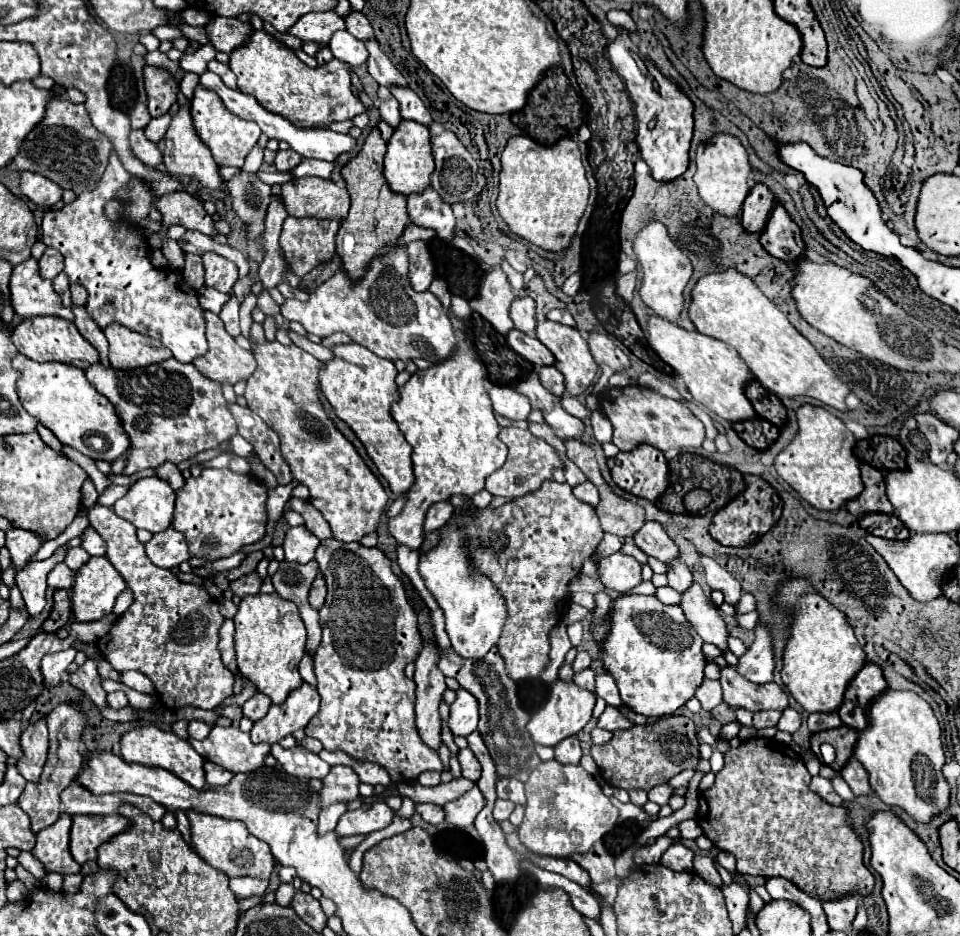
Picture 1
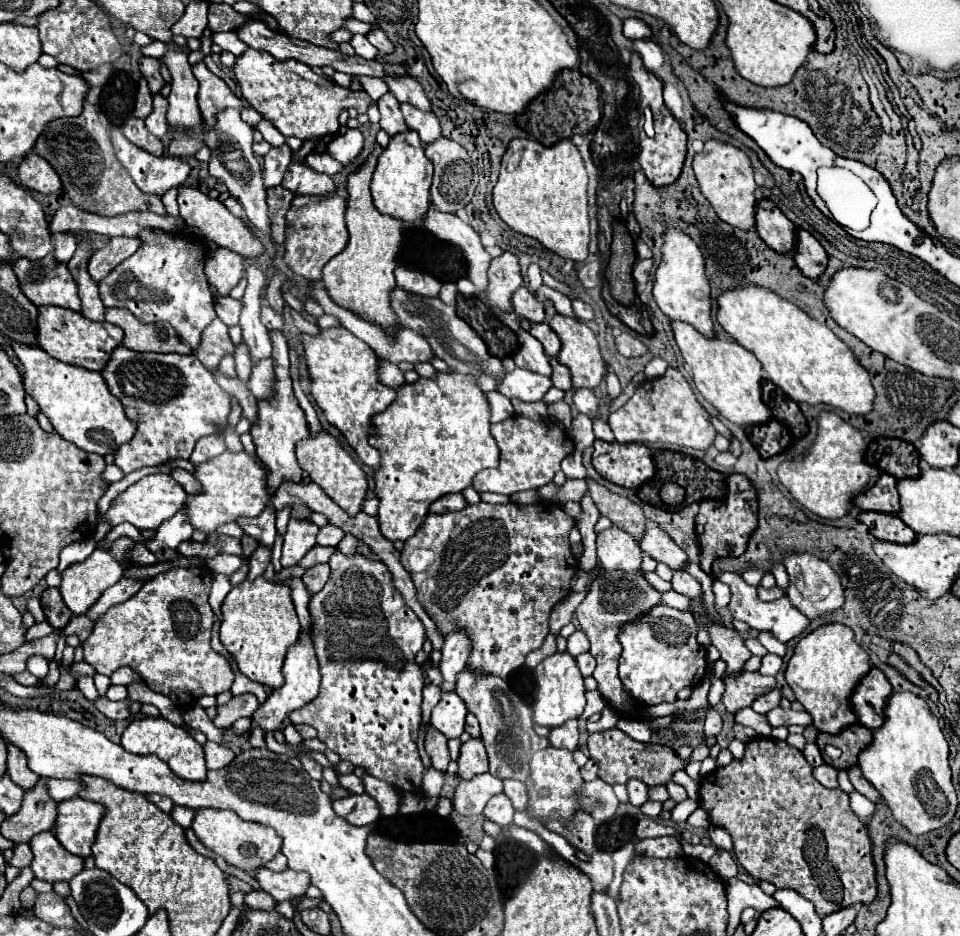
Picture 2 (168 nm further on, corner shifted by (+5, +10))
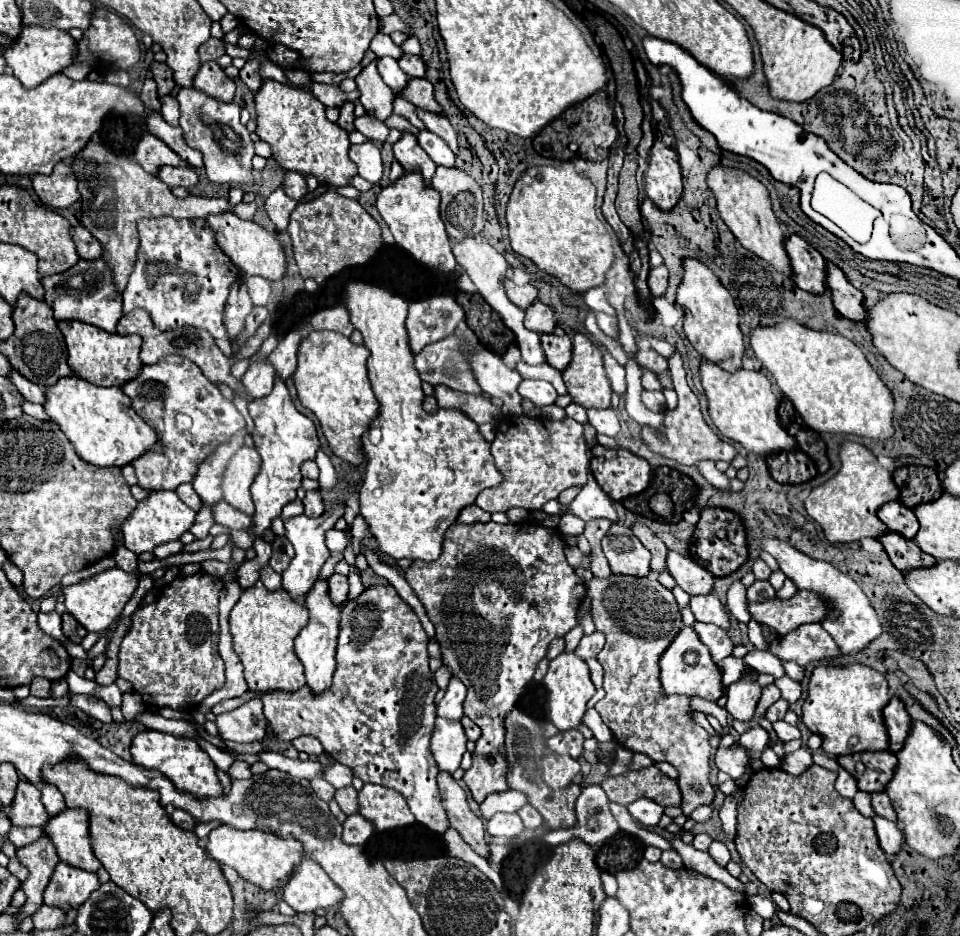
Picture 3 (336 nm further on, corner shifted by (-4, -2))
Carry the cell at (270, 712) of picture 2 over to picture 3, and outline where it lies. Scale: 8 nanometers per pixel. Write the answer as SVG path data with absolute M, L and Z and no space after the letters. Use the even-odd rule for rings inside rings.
M318 580L306 598L306 608L310 612L308 624L302 628L302 632L294 640L294 650L298 660L304 666L306 684L312 690L312 694L320 694L330 688L332 674L334 674L334 654L336 654L336 638L338 638L338 608L328 598L328 586L326 580Z

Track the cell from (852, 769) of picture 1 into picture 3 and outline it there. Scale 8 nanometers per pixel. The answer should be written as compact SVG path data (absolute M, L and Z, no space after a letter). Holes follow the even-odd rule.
M872 792L872 808L878 816L884 816L884 818L896 822L896 812L894 812L886 792Z

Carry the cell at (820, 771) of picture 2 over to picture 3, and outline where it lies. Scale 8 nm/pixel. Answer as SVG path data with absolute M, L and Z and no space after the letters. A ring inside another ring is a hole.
M844 768L838 770L838 778L836 778L836 784L834 786L836 786L836 792L840 796L844 796L844 798L854 798L854 794L858 792L856 780Z

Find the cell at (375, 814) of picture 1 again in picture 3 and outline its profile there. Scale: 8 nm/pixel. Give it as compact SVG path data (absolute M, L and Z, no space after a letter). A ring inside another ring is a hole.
M352 814L352 816L348 816L346 822L344 822L342 840L344 840L346 844L364 844L372 834L374 834L372 824L368 824L368 820L364 820L364 816Z

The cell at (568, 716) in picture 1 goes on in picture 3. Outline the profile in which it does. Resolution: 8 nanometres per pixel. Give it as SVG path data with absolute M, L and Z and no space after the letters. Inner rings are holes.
M562 652L558 658L550 660L550 668L548 674L544 678L544 686L550 692L550 722L558 728L558 730L570 730L570 728L578 728L584 712L586 712L586 702L594 696L596 688L590 680L590 670L586 666L586 662L582 658L578 658L576 654L568 654Z

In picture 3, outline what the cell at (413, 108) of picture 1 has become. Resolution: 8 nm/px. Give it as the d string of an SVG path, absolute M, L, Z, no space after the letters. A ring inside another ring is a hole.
M420 130L418 134L418 144L424 148L424 152L442 166L454 166L454 152L448 150L448 144L444 144L444 140L440 140L440 136L428 132L428 130Z

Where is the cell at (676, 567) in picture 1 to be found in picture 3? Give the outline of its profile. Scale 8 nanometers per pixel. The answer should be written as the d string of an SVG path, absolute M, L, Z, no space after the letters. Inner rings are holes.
M712 592L708 596L692 596L688 606L690 606L694 618L700 622L710 622L710 624L716 624L724 630L730 626L722 604L718 602L718 598Z

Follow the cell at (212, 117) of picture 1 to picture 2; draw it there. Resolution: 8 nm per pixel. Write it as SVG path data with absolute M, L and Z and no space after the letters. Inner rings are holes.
M203 62L193 64L193 74L199 80L199 110L207 124L215 124L215 114L223 108L243 108L241 100L229 90L229 86L207 70Z

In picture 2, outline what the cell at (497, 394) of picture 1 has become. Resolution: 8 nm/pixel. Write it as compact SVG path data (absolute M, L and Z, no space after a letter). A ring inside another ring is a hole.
M515 368L513 372L509 372L505 380L497 386L497 390L507 398L519 398L523 402L543 400L549 388L551 388L551 380L547 376L523 368Z

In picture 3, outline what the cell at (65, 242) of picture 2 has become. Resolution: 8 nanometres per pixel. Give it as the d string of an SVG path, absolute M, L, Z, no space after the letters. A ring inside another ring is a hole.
M76 226L72 230L72 238L74 238L74 244L76 244L76 250L78 250L80 258L84 258L84 260L96 260L96 258L100 258L102 246L84 226Z

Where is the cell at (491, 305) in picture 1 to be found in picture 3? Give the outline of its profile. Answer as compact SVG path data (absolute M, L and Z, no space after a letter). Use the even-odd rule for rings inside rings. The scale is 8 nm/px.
M504 280L504 288L506 288L506 294L508 294L510 302L516 304L518 308L522 308L522 310L526 310L538 298L538 288L532 286L532 284L518 286L512 280Z

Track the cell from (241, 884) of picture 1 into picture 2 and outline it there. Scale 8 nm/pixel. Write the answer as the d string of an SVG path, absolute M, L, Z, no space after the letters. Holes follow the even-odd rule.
M259 868L255 870L255 880L277 902L295 900L295 898L305 896L311 884L307 872L295 872L291 868L285 868L283 872L269 872L267 868Z

